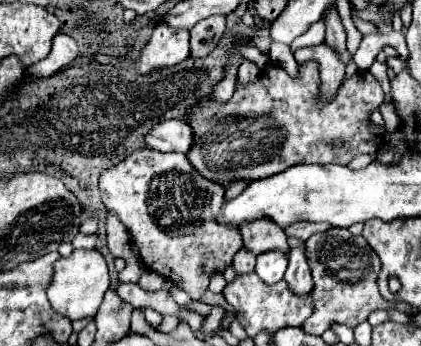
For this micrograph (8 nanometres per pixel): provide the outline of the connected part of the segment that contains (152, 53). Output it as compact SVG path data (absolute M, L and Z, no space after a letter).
M158 24L136 62L136 70L138 74L150 74L162 68L172 68L188 58L188 50L190 50L188 30L176 30L168 28L166 24Z

